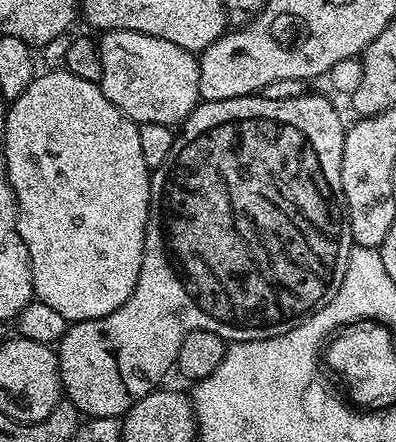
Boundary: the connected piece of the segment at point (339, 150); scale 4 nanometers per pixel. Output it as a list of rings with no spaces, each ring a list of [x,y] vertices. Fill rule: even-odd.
[[[312,92],[285,100],[269,100],[263,98],[261,94],[248,94],[231,100],[201,102],[189,113],[171,148],[171,156],[167,156],[161,167],[151,174],[145,251],[133,295],[107,316],[72,323],[56,347],[57,363],[61,369],[62,391],[82,415],[90,418],[120,419],[136,402],[143,400],[143,396],[147,396],[164,383],[161,381],[168,376],[169,369],[172,371],[176,367],[179,348],[191,332],[196,330],[215,332],[215,336],[225,339],[229,344],[267,340],[271,336],[283,336],[283,332],[291,332],[291,328],[295,328],[306,318],[310,318],[316,310],[335,300],[343,284],[343,276],[347,272],[349,253],[353,251],[355,245],[349,227],[349,215],[343,209],[345,205],[343,140],[346,129],[347,122],[341,119],[340,112],[323,95]]]

